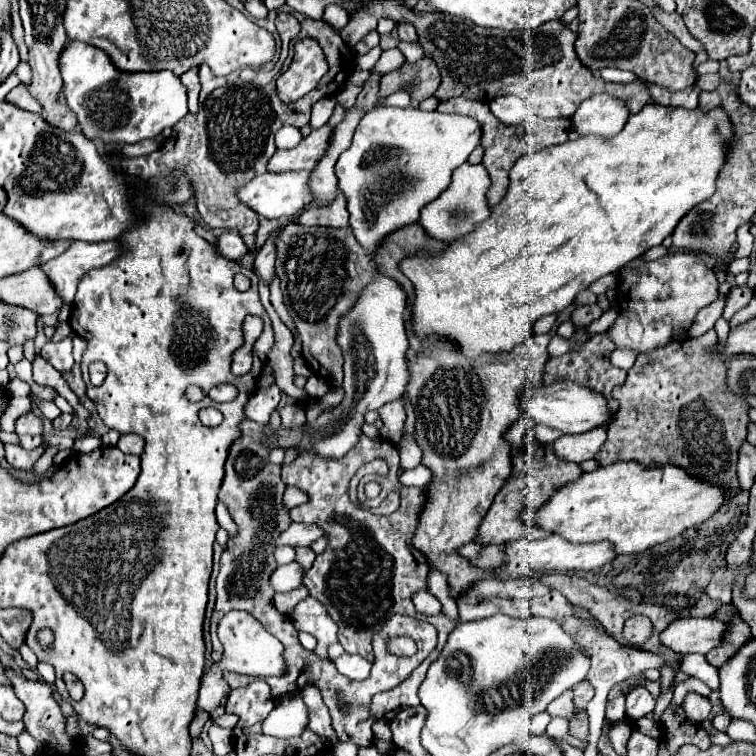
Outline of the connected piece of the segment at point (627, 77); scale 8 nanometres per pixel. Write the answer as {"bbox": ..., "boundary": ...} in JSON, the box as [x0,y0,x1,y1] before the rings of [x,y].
{"bbox":[600,69,636,85],"boundary":[[[602,69],[600,75],[602,75],[604,81],[610,81],[610,83],[624,83],[624,85],[636,79],[632,73],[628,73],[628,71],[620,71],[620,69]]]}

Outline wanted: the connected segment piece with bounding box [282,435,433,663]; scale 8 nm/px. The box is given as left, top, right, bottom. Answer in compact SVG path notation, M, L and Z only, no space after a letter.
M362 435L358 445L342 459L324 461L314 455L302 455L296 461L292 461L290 467L282 467L282 481L286 485L298 487L300 491L304 491L310 497L308 503L290 509L290 519L298 521L298 523L314 523L328 537L328 547L324 549L322 555L316 557L312 569L306 571L306 575L302 577L302 585L308 589L310 597L318 599L326 607L328 615L338 625L338 643L344 647L344 651L358 653L358 655L366 657L370 663L374 661L372 637L380 631L380 627L382 627L380 623L386 623L392 615L412 615L412 617L429 622L433 620L419 614L412 603L412 593L426 589L426 575L428 575L426 559L420 557L420 561L416 561L416 557L412 553L412 535L416 529L418 513L426 501L424 489L394 485L394 489L400 493L400 515L380 517L380 515L372 515L370 511L364 511L362 507L354 505L348 499L346 487L348 487L348 481L354 477L354 473L360 469L360 465L364 465L372 459L384 459L388 465L392 465L394 467L394 481L398 479L398 449L396 449L396 445L390 445L384 439L372 441L366 435Z

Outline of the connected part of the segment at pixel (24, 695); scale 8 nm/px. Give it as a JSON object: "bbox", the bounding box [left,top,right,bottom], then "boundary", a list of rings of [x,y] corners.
{"bbox":[4,667,72,755],"boundary":[[[4,667],[4,675],[6,675],[8,681],[12,683],[12,689],[14,689],[16,697],[18,697],[18,699],[24,703],[24,707],[26,707],[26,715],[24,715],[24,719],[22,719],[24,725],[26,725],[26,731],[28,731],[34,739],[38,739],[42,745],[46,745],[46,747],[58,745],[58,747],[60,747],[60,753],[68,755],[68,753],[72,751],[72,743],[70,743],[70,737],[66,735],[66,717],[64,717],[64,713],[60,711],[58,703],[54,701],[50,685],[40,683],[40,681],[28,681],[28,679],[24,679],[22,675],[18,675],[16,671],[12,671],[10,667]]]}

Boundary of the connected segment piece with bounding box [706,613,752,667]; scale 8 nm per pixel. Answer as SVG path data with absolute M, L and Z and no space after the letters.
M736 613L732 615L732 619L728 621L728 629L726 629L726 635L722 637L722 643L710 651L706 655L706 661L714 667L720 667L722 663L726 663L748 639L750 639L750 627L746 621L742 621Z

